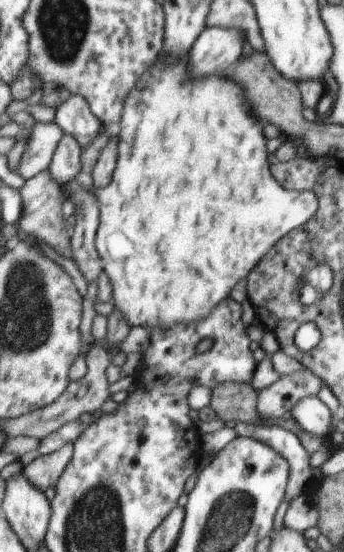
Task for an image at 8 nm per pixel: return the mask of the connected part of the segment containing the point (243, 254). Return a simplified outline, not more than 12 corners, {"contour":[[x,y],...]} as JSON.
{"contour":[[230,79],[123,101],[97,250],[130,327],[188,323],[318,209]]}

